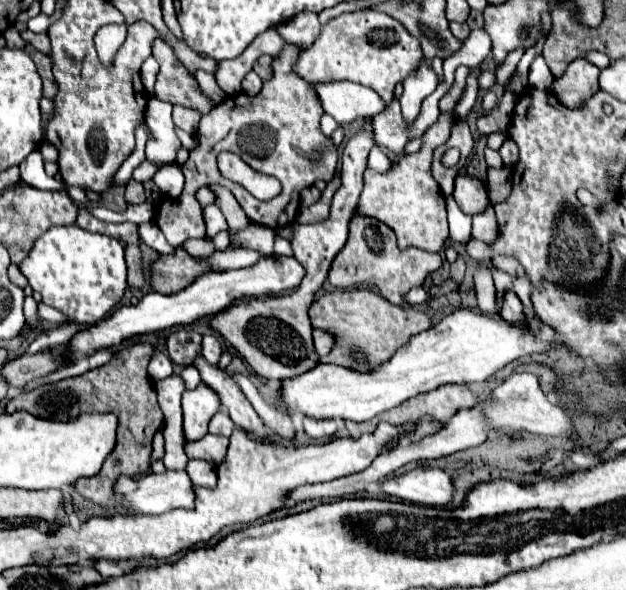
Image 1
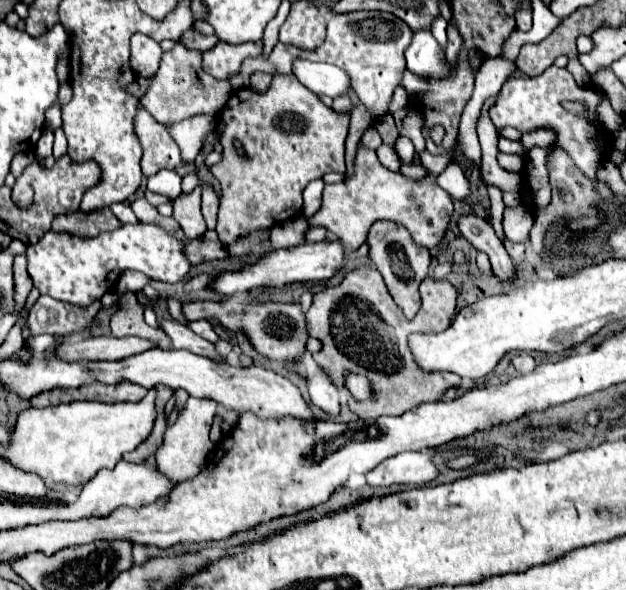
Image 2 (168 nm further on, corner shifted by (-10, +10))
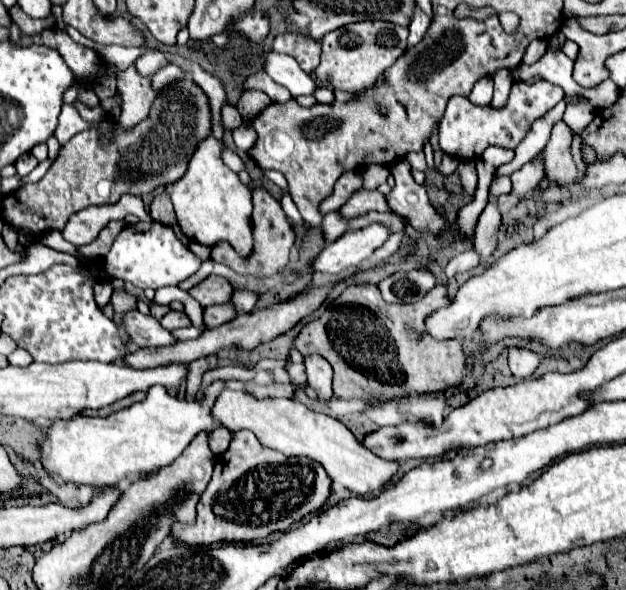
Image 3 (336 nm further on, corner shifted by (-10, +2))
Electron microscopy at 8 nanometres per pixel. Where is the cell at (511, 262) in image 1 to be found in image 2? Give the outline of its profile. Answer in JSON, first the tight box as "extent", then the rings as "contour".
{"extent":[504,204,534,242],"contour":[[[524,204],[504,210],[504,234],[512,242],[526,242],[534,224],[532,210]]]}

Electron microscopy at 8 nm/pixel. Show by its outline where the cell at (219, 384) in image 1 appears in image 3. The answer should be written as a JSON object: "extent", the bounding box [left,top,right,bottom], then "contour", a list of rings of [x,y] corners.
{"extent":[122,310,176,348],"contour":[[[138,310],[126,312],[122,316],[122,324],[128,338],[140,348],[156,348],[176,342],[176,338],[168,330],[164,330],[156,318],[140,314]]]}

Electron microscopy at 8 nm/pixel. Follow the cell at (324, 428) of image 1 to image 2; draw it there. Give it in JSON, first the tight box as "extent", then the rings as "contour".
{"extent":[308,374,340,416],"contour":[[[316,374],[308,382],[308,392],[312,404],[318,406],[322,412],[326,412],[328,416],[340,414],[340,392],[326,374]]]}

